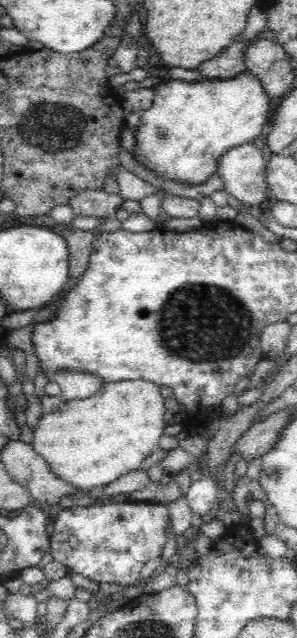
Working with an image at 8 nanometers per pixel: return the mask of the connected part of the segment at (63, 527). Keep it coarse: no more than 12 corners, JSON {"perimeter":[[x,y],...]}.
{"perimeter":[[169,507],[60,508],[50,555],[97,584],[133,585],[162,555]]}

